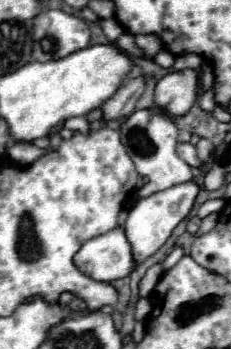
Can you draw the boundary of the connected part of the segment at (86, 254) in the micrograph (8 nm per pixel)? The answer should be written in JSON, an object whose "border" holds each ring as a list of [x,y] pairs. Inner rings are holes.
{"border":[[[120,226],[84,242],[74,256],[74,264],[86,276],[106,282],[126,278],[136,268],[132,246],[128,246],[128,238]]]}

